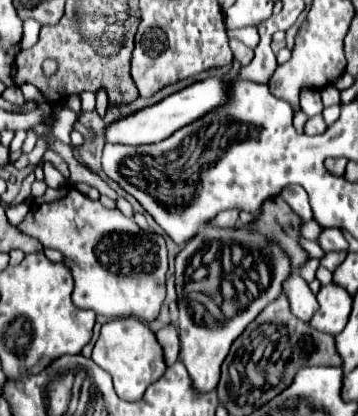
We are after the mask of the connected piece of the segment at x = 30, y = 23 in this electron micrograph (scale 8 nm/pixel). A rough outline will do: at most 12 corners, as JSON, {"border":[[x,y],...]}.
{"border":[[33,19],[23,21],[19,47],[37,43],[41,25]]}

